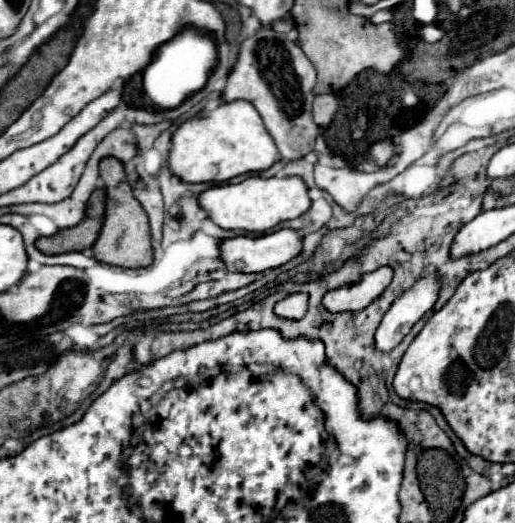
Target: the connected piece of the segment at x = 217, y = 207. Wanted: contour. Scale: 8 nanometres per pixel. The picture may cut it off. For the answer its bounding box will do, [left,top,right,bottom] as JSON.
[199,177,311,233]

